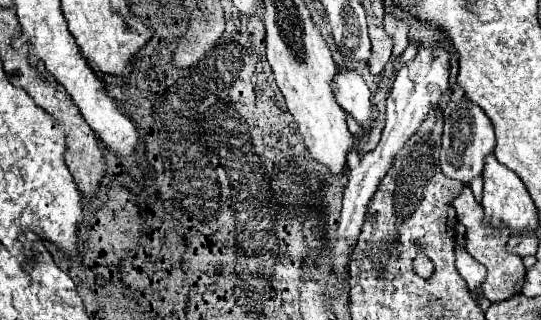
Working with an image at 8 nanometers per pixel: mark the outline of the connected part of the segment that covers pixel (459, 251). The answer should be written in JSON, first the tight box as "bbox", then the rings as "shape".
{"bbox":[454,244,486,297],"shape":[[[455,244],[454,252],[459,274],[467,282],[469,289],[482,297],[478,289],[486,278],[486,268],[465,252],[459,244]]]}

